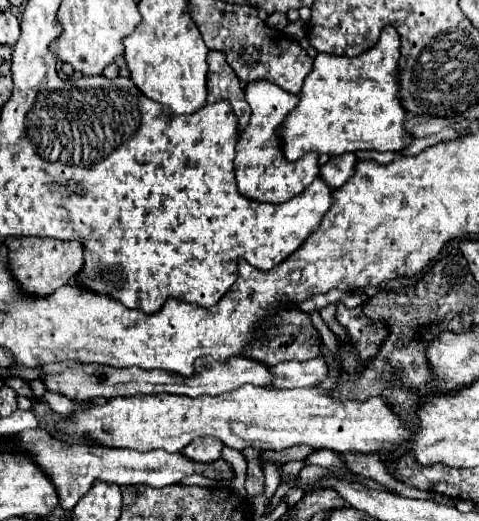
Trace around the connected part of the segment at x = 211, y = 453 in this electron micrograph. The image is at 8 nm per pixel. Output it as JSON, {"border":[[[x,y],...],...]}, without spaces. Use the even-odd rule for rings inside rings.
{"border":[[[196,439],[182,449],[182,455],[198,463],[214,463],[220,459],[220,451],[222,445],[218,443],[218,439]]]}

